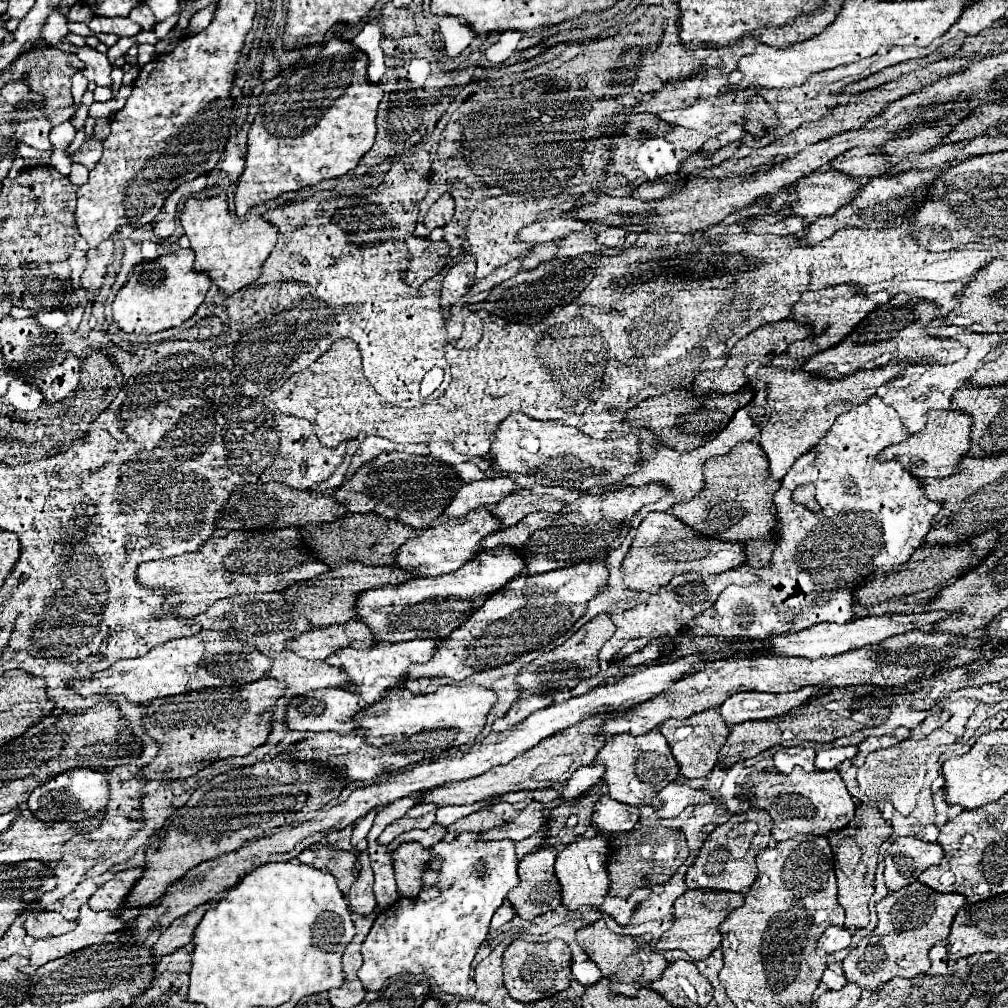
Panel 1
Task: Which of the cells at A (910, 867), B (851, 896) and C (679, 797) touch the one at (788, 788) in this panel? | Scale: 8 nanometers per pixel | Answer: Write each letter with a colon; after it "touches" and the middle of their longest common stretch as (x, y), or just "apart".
A: apart
B: touches (848, 825)
C: apart

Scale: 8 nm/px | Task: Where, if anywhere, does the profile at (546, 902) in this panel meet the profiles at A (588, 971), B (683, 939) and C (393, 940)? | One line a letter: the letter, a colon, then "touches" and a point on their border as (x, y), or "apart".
A: apart
B: apart
C: touches (517, 877)

